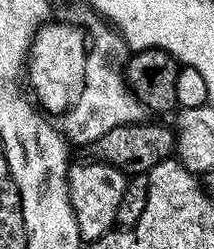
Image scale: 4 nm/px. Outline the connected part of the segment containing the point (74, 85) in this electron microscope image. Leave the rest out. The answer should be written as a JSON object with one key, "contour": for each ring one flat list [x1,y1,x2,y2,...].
{"contour":[[48,22,41,25,28,51,27,84,33,87,36,103,49,114,65,114,72,107,75,97,83,92,87,36,76,23,70,23]]}

